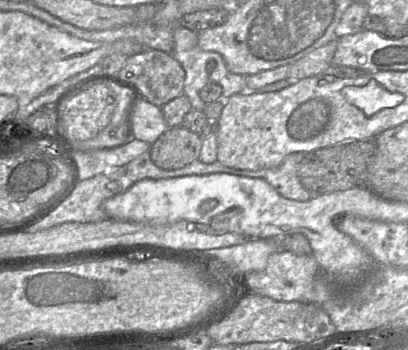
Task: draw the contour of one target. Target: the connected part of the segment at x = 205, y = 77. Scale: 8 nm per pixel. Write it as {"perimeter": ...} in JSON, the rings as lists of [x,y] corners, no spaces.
{"perimeter":[[[182,25],[173,28],[174,50],[171,55],[181,64],[185,71],[184,91],[191,103],[192,109],[203,111],[206,103],[200,96],[200,90],[209,82],[216,82],[222,87],[222,99],[228,99],[234,94],[246,91],[246,76],[231,73],[222,55],[212,51],[203,51],[198,46],[198,35]]]}

